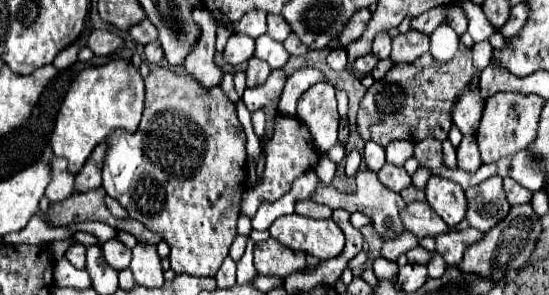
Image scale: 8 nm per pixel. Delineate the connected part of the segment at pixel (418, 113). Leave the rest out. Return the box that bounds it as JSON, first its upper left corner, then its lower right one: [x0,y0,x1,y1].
[357,45,471,147]

